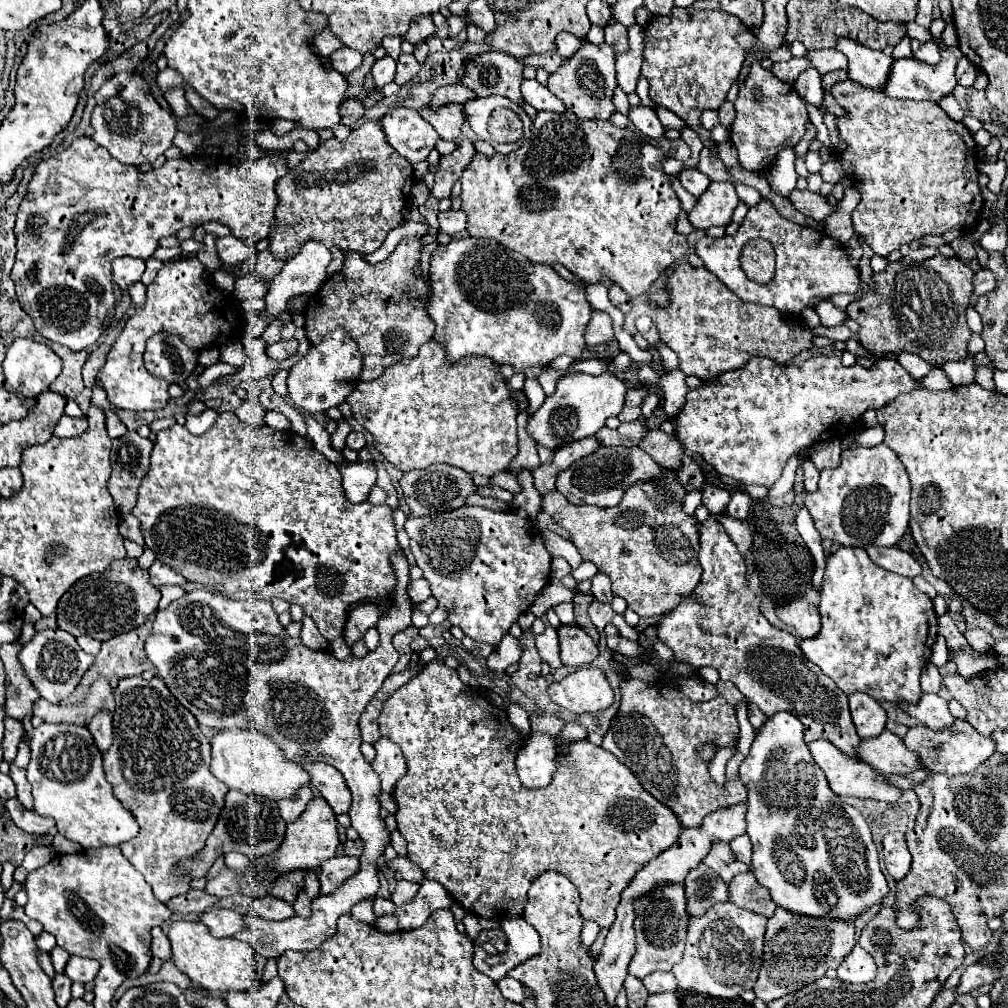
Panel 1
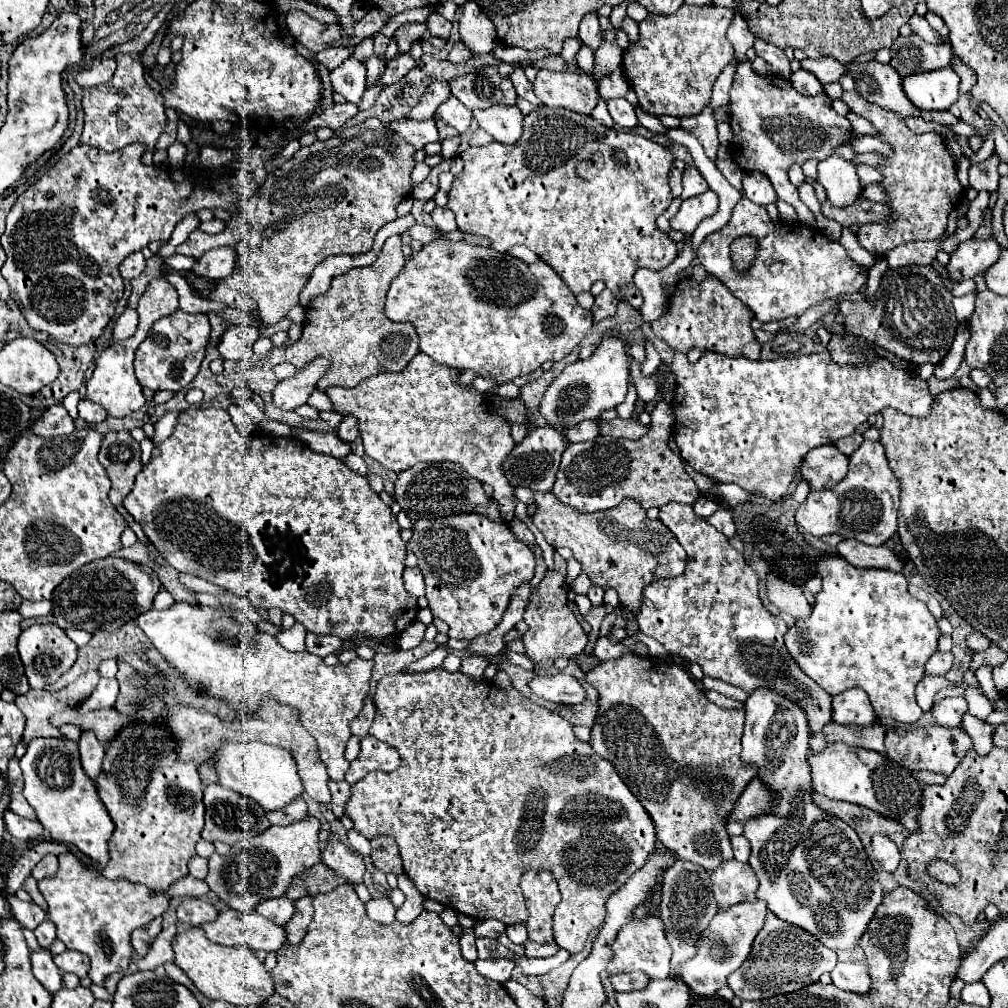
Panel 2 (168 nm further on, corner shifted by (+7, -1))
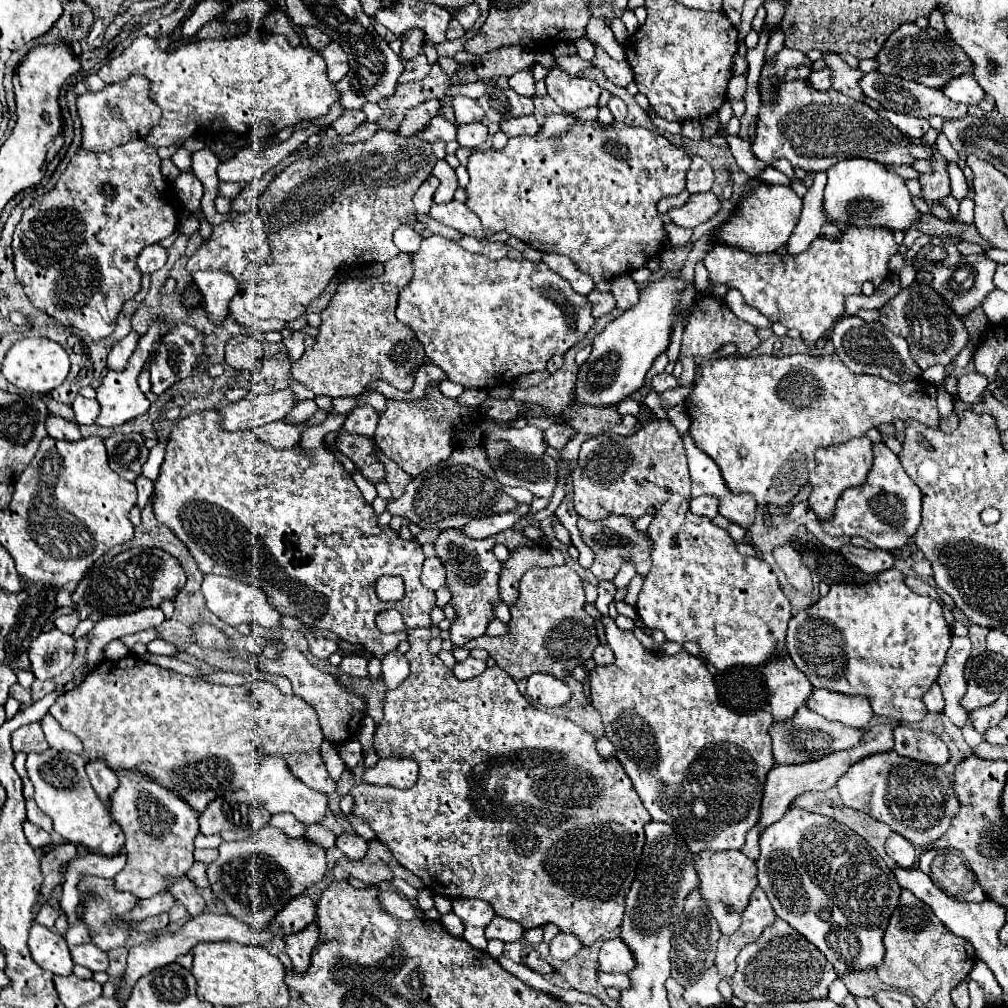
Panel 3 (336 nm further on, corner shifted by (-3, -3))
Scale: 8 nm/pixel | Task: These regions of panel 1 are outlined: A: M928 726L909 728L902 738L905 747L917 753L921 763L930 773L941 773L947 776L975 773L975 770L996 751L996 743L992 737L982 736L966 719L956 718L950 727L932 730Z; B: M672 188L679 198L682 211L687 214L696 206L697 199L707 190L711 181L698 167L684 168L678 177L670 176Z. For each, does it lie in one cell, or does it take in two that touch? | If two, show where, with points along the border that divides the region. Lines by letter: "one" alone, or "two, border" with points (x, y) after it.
A: one
B: two, border (678, 177), (677, 179), (682, 186), (696, 199)

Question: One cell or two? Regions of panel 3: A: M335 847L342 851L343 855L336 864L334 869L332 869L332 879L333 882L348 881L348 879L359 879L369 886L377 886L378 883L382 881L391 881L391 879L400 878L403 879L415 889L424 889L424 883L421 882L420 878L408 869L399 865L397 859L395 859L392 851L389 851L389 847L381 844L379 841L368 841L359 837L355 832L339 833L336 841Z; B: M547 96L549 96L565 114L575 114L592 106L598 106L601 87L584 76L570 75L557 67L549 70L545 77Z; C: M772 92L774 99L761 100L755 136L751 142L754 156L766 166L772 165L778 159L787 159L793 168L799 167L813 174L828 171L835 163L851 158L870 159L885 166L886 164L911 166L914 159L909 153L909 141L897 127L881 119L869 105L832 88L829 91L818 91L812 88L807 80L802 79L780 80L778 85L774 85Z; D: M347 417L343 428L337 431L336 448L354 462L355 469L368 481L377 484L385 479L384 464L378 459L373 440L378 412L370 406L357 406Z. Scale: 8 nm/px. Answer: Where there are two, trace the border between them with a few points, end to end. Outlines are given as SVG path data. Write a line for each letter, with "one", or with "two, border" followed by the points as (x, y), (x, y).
A: two, border (369, 841), (366, 854), (359, 860), (344, 857)
B: one
C: one
D: two, border (343, 427), (346, 433), (372, 438)

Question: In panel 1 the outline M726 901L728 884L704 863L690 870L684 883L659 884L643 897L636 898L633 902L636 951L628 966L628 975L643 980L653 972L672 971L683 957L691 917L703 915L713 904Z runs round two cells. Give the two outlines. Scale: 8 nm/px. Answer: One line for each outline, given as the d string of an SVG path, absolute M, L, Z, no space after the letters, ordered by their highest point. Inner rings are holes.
M704 863L689 871L684 884L688 912L692 917L705 914L713 904L728 901L728 884Z
M666 883L656 885L633 902L634 931L636 951L628 966L628 975L636 976L638 980L645 979L653 972L669 972L681 961L691 915L686 903L684 883Z

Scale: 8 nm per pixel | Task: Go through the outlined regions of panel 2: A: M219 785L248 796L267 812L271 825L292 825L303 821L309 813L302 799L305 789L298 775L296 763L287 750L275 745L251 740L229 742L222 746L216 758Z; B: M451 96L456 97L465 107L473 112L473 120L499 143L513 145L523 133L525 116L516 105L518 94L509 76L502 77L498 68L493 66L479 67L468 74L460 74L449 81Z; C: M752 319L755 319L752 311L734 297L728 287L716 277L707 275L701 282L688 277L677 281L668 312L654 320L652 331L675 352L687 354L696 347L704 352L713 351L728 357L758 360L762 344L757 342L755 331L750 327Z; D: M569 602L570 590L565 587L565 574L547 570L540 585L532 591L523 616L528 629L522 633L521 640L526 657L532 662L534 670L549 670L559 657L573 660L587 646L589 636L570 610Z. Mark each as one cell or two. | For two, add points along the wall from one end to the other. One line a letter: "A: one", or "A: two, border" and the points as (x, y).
A: two, border (301, 796), (297, 796), (282, 807), (267, 812)
B: two, border (514, 106), (499, 103), (472, 111)
C: one
D: one

